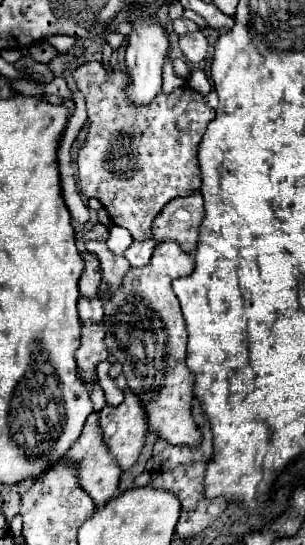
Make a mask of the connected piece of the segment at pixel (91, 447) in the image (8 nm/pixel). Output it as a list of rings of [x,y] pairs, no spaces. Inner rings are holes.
[[[98,414],[88,416],[80,438],[72,444],[72,448],[66,452],[66,455],[60,460],[56,460],[54,464],[64,462],[64,460],[72,460],[78,466],[78,486],[94,500],[96,506],[104,506],[110,498],[114,498],[114,494],[118,490],[122,470],[120,470],[114,456],[108,452],[108,448],[102,442],[102,434],[100,434],[100,428],[98,428]]]

